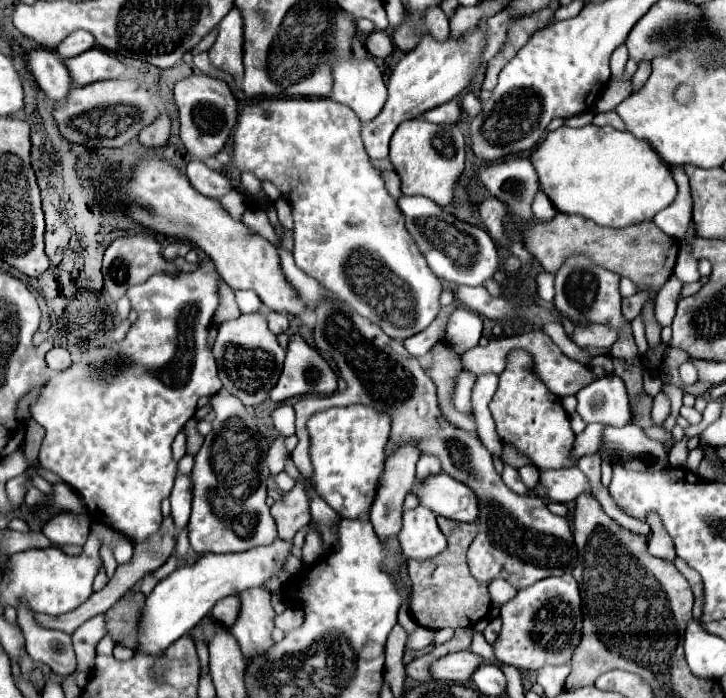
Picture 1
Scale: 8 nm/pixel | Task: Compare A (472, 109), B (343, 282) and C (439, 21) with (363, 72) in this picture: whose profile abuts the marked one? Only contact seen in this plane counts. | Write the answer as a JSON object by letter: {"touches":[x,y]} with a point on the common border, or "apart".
{"A":"apart","B":{"touches":[348,106]},"C":"apart"}

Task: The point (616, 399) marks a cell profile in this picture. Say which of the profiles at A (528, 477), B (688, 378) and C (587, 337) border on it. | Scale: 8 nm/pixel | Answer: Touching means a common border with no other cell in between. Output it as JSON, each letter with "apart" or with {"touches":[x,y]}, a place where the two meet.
{"A":"apart","B":"apart","C":"apart"}

